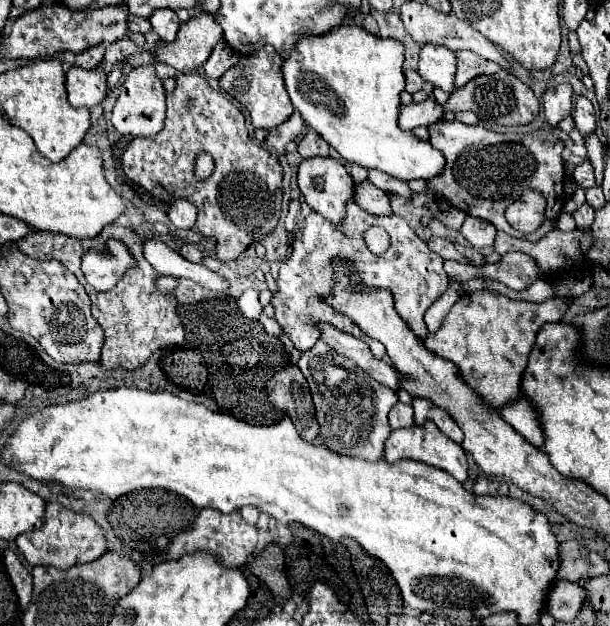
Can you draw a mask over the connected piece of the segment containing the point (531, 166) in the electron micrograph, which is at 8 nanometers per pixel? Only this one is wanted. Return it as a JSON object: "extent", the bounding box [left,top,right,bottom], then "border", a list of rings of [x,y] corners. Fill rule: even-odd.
{"extent":[410,119,566,241],"border":[[[444,119],[428,125],[428,133],[430,133],[432,147],[442,151],[446,159],[446,167],[442,175],[436,175],[434,179],[426,181],[424,193],[412,193],[410,201],[416,207],[428,209],[430,203],[446,201],[448,205],[460,209],[462,213],[484,219],[492,223],[496,229],[526,241],[538,241],[556,229],[556,219],[566,203],[566,193],[564,193],[566,171],[560,157],[564,143],[560,139],[556,139],[552,133],[546,131],[528,133],[528,135],[494,133],[484,129],[482,125],[464,125],[460,121],[444,121]],[[556,181],[558,181],[558,199],[556,199]],[[526,187],[538,189],[548,201],[546,223],[532,235],[524,235],[516,231],[514,227],[510,227],[510,223],[506,223],[504,217],[506,207],[514,199],[518,199]]]}

